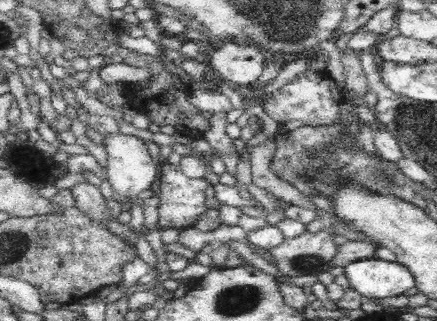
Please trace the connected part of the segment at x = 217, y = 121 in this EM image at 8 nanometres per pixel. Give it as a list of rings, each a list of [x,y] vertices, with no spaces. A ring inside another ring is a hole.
[[[217,113],[209,119],[210,130],[203,136],[206,141],[221,154],[221,159],[225,163],[225,171],[236,175],[239,154],[232,139],[226,134],[228,113]]]

